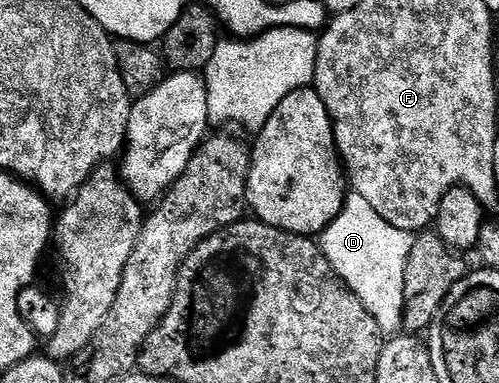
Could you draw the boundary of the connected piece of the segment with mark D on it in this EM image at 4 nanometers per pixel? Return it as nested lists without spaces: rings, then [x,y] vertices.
[[[349,192],[344,210],[318,237],[330,267],[362,299],[362,307],[378,319],[378,327],[385,335],[399,334],[404,327],[404,276],[412,239],[413,234],[386,223],[362,195],[354,192]]]

